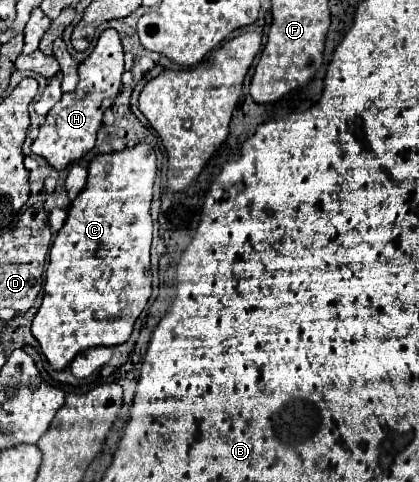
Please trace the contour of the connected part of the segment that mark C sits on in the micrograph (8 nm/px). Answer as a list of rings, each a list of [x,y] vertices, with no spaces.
[[[148,143],[126,147],[118,153],[96,155],[88,167],[86,187],[78,193],[68,209],[64,227],[58,231],[48,259],[44,299],[32,321],[32,335],[38,339],[54,371],[66,369],[74,355],[90,347],[114,347],[128,341],[134,321],[146,307],[152,293],[150,275],[150,241],[152,219],[150,201],[156,177],[156,155]]]

